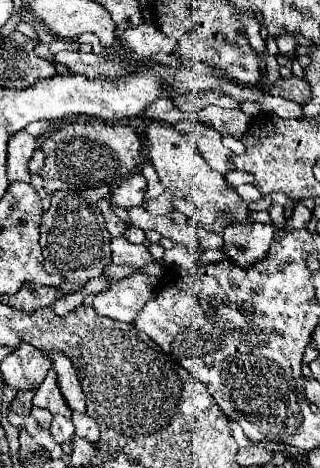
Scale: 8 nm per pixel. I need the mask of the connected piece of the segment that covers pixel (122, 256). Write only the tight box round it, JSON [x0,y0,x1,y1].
[110,238,155,270]

